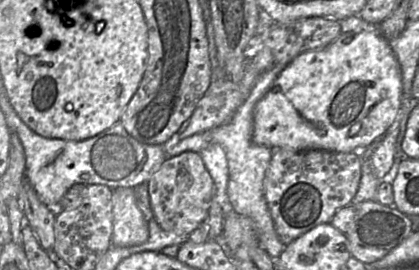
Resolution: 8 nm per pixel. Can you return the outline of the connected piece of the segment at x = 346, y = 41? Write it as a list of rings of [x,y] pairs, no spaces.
[[[377,27],[340,33],[328,45],[306,51],[290,61],[270,89],[256,103],[252,140],[270,149],[295,151],[318,149],[332,152],[357,152],[383,135],[396,120],[402,101],[400,65]]]

